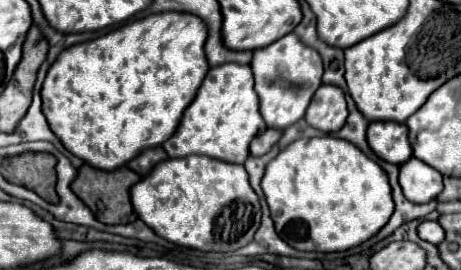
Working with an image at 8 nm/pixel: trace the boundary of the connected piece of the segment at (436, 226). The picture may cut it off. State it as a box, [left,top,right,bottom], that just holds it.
[419,222,445,244]

